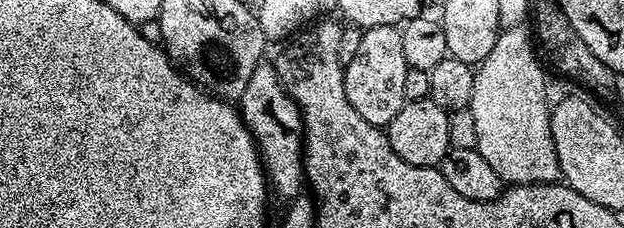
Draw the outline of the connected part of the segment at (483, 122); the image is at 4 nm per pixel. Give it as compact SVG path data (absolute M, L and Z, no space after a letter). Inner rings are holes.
M522 25L500 30L489 57L475 67L470 109L477 124L477 150L507 185L554 183L560 178L551 136L547 75L538 58L532 32Z

